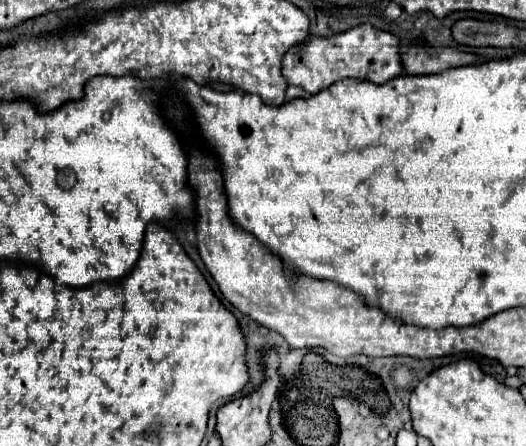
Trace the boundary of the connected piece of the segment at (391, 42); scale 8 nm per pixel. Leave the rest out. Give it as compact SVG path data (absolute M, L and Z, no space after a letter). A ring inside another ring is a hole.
M370 23L352 27L346 33L338 33L332 37L312 37L306 45L297 45L291 50L284 57L282 73L290 85L302 87L308 95L316 95L322 89L328 89L332 83L348 77L384 83L404 73L400 59L400 39L388 31L376 29ZM307 47L310 47L310 55L307 55Z

